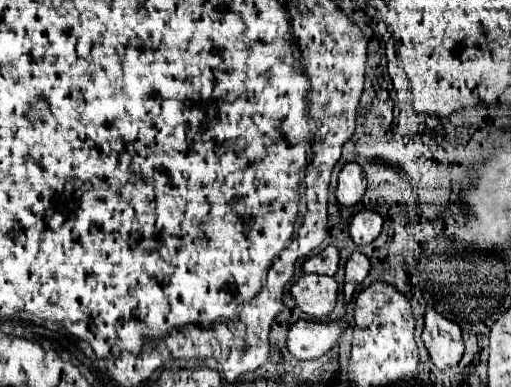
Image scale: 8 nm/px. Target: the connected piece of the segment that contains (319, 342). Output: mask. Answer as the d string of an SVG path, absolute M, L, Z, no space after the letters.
M345 317L329 323L301 319L289 329L289 339L287 339L289 353L295 359L319 359L333 349L333 345L345 333L347 325L349 321Z

